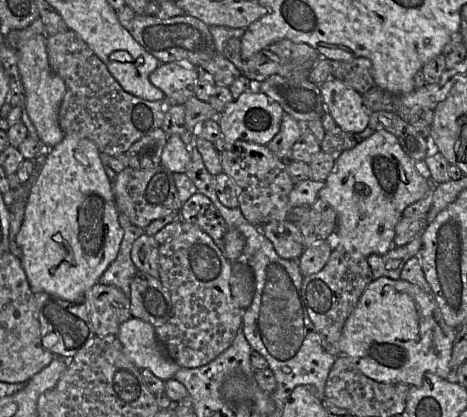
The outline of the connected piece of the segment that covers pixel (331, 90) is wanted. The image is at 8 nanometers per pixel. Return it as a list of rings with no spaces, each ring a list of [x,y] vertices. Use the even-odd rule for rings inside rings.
[[[334,77],[321,84],[320,91],[327,113],[333,117],[336,124],[345,132],[359,133],[368,127],[370,112],[364,105],[362,94]]]

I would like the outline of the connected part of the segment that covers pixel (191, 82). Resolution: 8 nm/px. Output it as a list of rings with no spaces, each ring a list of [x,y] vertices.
[[[162,63],[149,76],[150,82],[160,89],[165,99],[163,106],[184,105],[192,97],[198,81],[198,68],[192,65]]]

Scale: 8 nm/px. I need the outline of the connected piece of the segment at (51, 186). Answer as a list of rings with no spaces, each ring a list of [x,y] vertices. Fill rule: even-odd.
[[[70,133],[65,134],[63,140],[59,144],[50,148],[45,157],[43,166],[27,197],[24,218],[16,235],[17,244],[22,249],[21,263],[34,294],[45,292],[71,303],[82,303],[86,291],[98,283],[101,275],[117,257],[123,239],[123,229],[119,224],[119,211],[116,207],[112,184],[105,173],[100,153],[101,152],[94,142],[76,133]]]

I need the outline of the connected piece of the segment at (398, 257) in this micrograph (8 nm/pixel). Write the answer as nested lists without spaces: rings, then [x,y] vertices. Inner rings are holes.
[[[421,233],[408,244],[402,246],[393,245],[391,249],[383,254],[370,254],[367,261],[371,267],[374,279],[388,277],[399,280],[405,263],[412,257],[418,255],[422,246]]]

